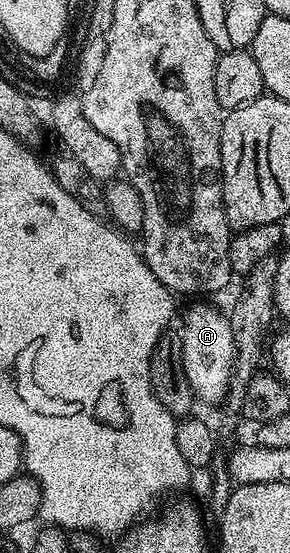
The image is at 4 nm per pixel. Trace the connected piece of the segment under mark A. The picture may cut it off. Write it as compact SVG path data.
M197 300L183 316L183 328L180 327L182 373L186 385L201 401L220 403L227 392L232 360L234 358L233 332L228 315L223 311Z

